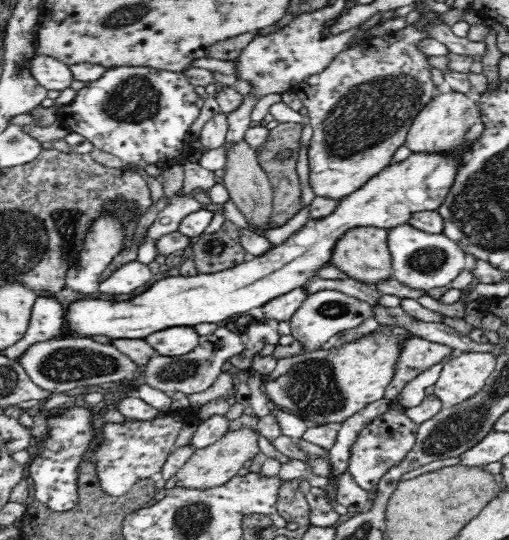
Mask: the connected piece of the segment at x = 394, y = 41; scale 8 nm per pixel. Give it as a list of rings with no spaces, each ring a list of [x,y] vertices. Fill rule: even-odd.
[[[409,25],[389,36],[364,38],[354,49],[337,54],[336,60],[321,74],[315,74],[291,88],[308,110],[313,134],[307,149],[308,184],[319,198],[339,200],[357,192],[369,179],[391,164],[393,152],[405,144],[409,127],[417,113],[435,94],[427,56],[416,49],[416,42],[425,38],[422,30]]]

